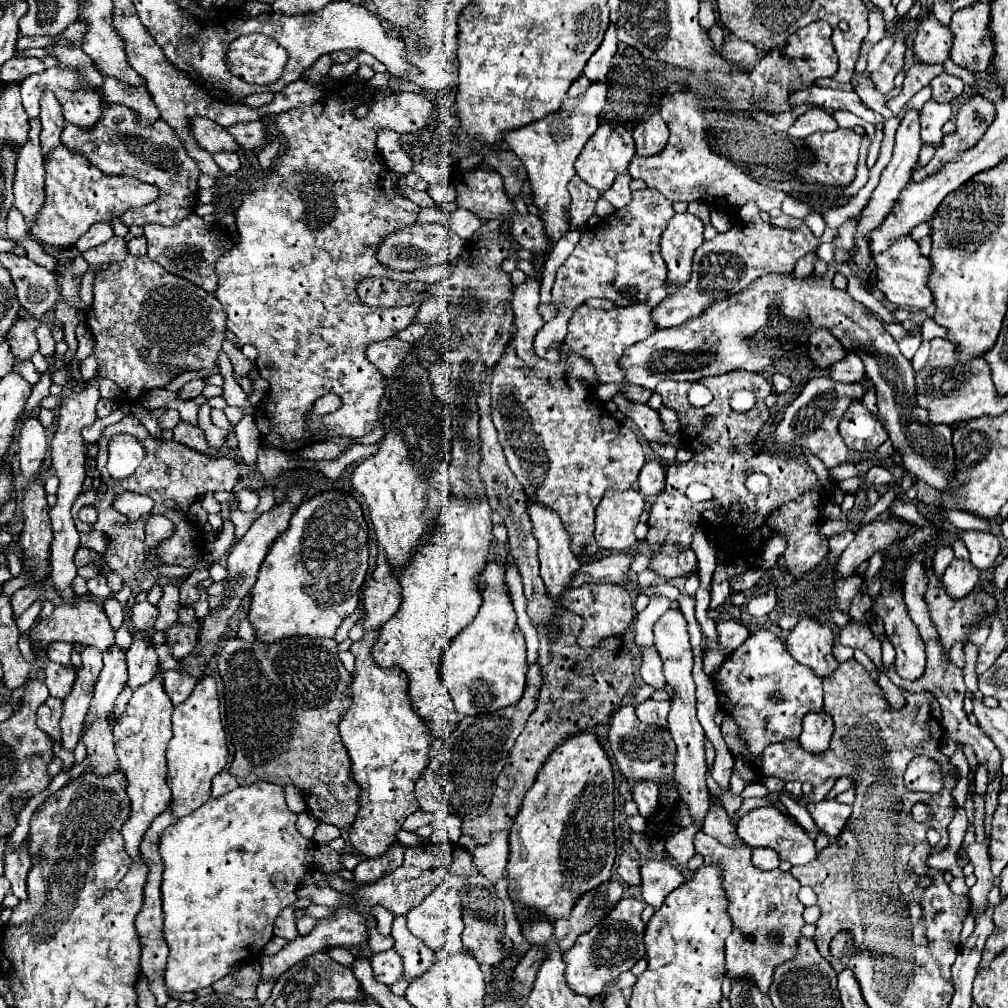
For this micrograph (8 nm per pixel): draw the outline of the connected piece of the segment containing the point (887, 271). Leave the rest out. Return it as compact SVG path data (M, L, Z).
M897 238L889 250L877 254L873 258L875 266L877 266L877 278L879 278L879 290L885 292L887 300L895 306L901 308L915 308L915 310L933 310L933 292L929 292L927 286L927 278L929 272L933 272L933 264L927 256L921 256L919 252L919 244L909 238Z

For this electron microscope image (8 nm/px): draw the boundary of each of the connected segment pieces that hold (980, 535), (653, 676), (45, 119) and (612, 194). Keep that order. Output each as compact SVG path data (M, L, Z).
M967 530L967 532L963 532L961 538L969 550L971 564L975 568L989 570L1001 558L1001 544L999 544L999 538L995 534L979 532L979 530Z
M653 646L641 648L641 678L655 688L665 688L661 656L657 656L657 650Z
M43 92L41 98L41 124L43 124L43 132L41 132L41 152L43 156L53 150L61 140L61 132L65 128L65 118L61 116L61 104L57 104L57 98L53 92Z
M629 174L617 176L617 180L615 180L613 186L603 194L603 198L609 200L615 208L623 208L623 206L631 200L631 190L629 190L631 180L633 180L633 178L631 178Z

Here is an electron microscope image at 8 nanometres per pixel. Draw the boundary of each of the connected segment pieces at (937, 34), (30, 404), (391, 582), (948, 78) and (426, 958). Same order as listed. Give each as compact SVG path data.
M925 18L913 42L913 50L919 62L943 64L949 58L949 48L953 46L953 32L949 26L941 24L937 18Z
M41 376L41 380L37 384L33 384L31 398L25 404L25 412L33 412L41 404L41 398L49 394L49 384L51 384L51 378L49 376Z
M379 554L377 568L373 570L371 578L365 580L361 588L363 608L367 612L365 630L383 626L399 608L401 604L401 586L399 580L385 560L385 554Z
M943 72L941 76L937 76L937 78L931 82L931 86L933 86L933 100L937 100L937 102L953 100L953 98L957 98L957 96L963 92L963 88L965 88L965 84L963 84L961 78L951 76L951 74L947 74L947 72Z
M405 916L393 920L391 936L395 938L395 950L403 958L407 980L421 976L433 964L433 950L429 950L421 940L417 940L405 926Z

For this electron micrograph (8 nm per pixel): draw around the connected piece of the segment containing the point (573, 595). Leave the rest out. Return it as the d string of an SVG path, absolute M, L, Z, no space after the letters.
M585 584L585 586L573 588L563 594L563 606L583 616L585 620L583 632L577 638L577 644L581 648L591 648L605 636L623 634L625 628L631 624L631 616L633 616L633 600L625 590L625 586L619 586L619 584Z

